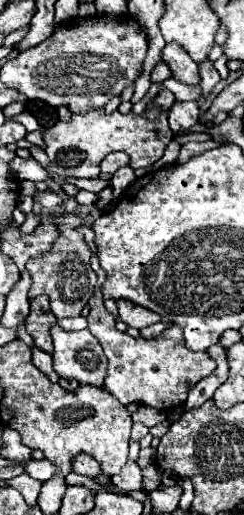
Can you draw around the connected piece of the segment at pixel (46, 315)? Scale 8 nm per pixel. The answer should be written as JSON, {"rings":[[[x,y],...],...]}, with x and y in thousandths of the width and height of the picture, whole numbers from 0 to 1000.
{"rings":[[[148,575],[123,583],[123,610],[107,617],[107,641],[139,656],[148,676],[180,683],[213,683],[213,656],[205,656],[205,633],[230,629],[230,614],[213,610],[197,594],[189,575]]]}

